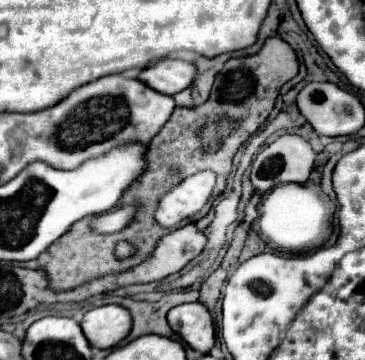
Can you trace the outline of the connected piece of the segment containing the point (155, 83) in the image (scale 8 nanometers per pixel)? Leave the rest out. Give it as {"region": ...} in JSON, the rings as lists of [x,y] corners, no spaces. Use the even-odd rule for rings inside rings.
{"region":[[[158,59],[154,65],[140,71],[138,79],[152,87],[154,91],[160,91],[164,95],[174,95],[186,87],[190,87],[194,79],[194,63],[184,59]]]}

